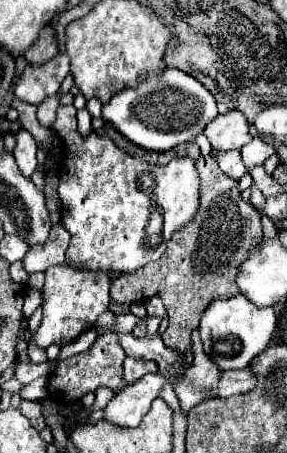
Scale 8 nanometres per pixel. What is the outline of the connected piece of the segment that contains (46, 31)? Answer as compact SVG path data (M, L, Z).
M45 25L39 33L39 37L35 39L35 43L25 51L25 59L33 65L41 65L49 59L53 59L59 53L57 47L57 33L51 25Z

